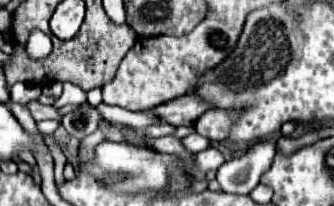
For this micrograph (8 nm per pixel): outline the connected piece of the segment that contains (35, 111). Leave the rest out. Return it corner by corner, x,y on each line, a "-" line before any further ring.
30,101
28,107
30,107
32,117
34,117
36,121
42,121
42,119
62,121
62,113
60,113
58,107
54,107
54,105
42,105
42,103
38,103
38,101

